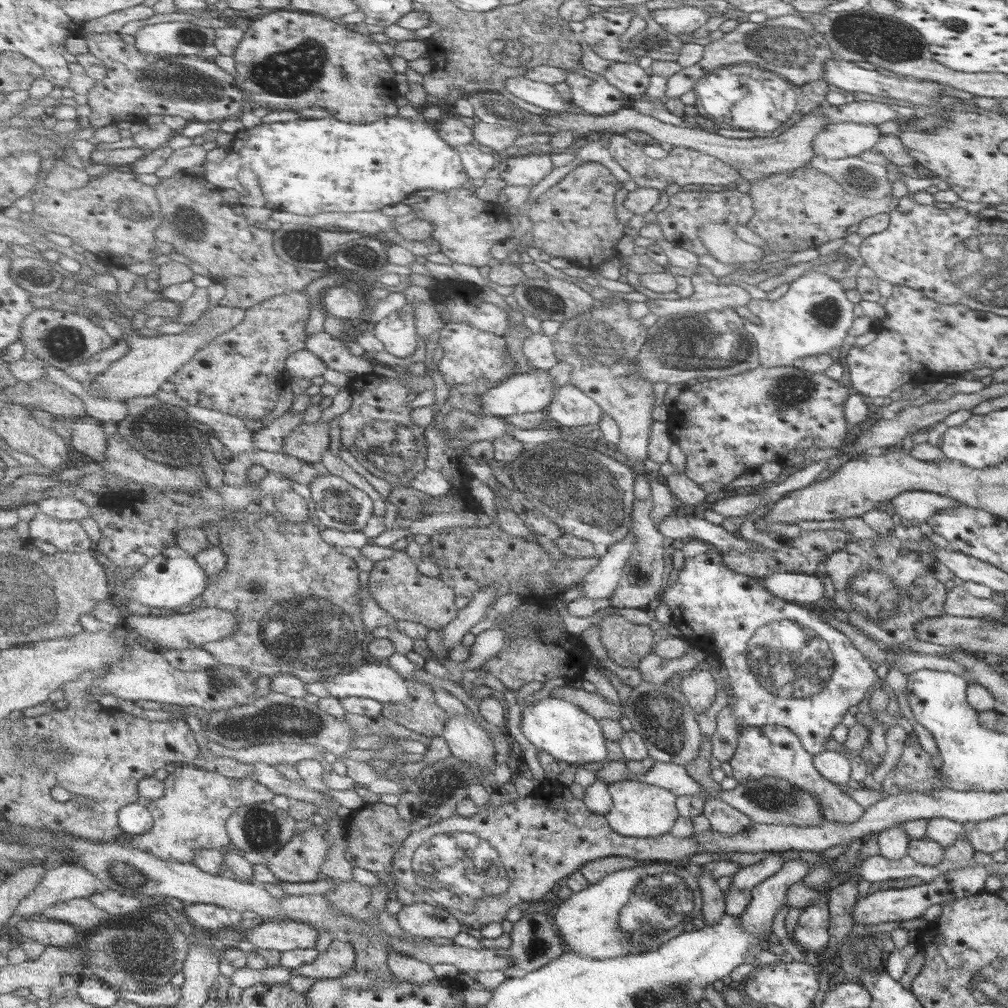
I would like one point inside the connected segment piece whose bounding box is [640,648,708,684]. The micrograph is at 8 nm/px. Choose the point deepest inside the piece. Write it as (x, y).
(654, 668)

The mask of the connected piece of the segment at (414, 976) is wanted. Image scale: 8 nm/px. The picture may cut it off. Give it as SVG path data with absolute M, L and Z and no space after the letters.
M394 951L390 956L392 972L408 982L425 985L438 978L435 967L414 956Z

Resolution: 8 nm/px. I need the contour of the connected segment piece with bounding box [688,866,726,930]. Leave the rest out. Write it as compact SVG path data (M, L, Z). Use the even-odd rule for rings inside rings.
M701 867L698 882L703 894L703 909L701 915L688 919L693 924L693 930L699 930L704 925L711 925L725 914L725 893L718 887L716 879L710 871L705 871Z

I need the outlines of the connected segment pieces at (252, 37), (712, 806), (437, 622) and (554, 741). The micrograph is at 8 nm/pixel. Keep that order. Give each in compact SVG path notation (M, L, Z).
M279 10L247 25L246 38L234 56L235 75L251 108L292 106L274 110L298 112L322 106L342 122L373 123L401 114L392 90L396 72L390 57L370 35L358 34L324 15Z
M709 799L703 807L703 815L710 821L712 829L724 834L740 834L753 823L748 816L720 800Z
M398 551L388 560L374 564L370 572L369 586L376 600L397 620L419 622L439 634L459 617L456 604L457 592L448 586L441 577L426 576L417 565L418 560L407 551Z
M549 697L528 706L523 712L522 732L539 750L546 750L558 760L571 764L609 761L608 740L601 722L578 704Z

